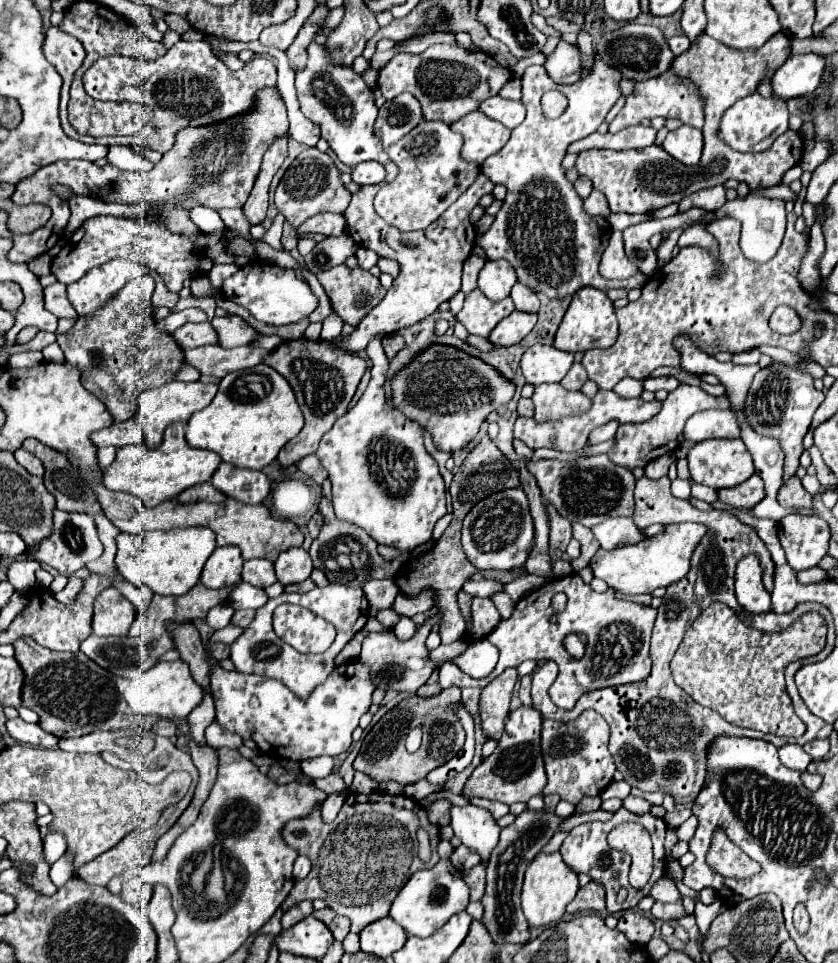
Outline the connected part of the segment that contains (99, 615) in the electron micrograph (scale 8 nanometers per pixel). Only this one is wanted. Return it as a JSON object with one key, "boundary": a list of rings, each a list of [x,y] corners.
{"boundary":[[[113,586],[95,598],[93,608],[95,636],[125,636],[135,620],[135,606]]]}

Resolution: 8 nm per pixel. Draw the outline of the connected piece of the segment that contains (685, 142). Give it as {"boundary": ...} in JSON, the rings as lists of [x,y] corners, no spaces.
{"boundary":[[[681,126],[671,130],[663,142],[663,150],[669,152],[675,160],[693,166],[701,158],[703,150],[703,134],[693,126]]]}

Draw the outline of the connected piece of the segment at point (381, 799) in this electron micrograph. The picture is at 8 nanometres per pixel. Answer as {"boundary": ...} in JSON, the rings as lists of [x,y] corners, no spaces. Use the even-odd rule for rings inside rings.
{"boundary":[[[377,790],[371,794],[349,794],[339,816],[331,824],[325,824],[319,812],[307,820],[291,820],[283,830],[283,838],[299,854],[307,856],[313,862],[313,868],[307,878],[293,884],[287,900],[277,908],[271,920],[259,928],[259,934],[277,936],[281,932],[281,916],[285,910],[297,902],[315,898],[323,898],[331,910],[347,916],[351,920],[351,932],[361,932],[367,924],[389,914],[395,896],[411,874],[439,862],[437,844],[441,840],[439,828],[429,822],[427,812],[419,802],[405,794],[389,796]],[[417,828],[425,828],[431,836],[433,858],[427,864],[417,856]]]}

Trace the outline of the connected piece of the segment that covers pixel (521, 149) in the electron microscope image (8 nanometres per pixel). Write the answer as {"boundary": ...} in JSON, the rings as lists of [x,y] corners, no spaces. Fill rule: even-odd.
{"boundary":[[[595,60],[589,78],[569,86],[555,84],[547,72],[543,72],[543,66],[529,66],[521,76],[521,102],[527,108],[527,118],[511,132],[503,150],[481,164],[481,172],[493,184],[503,184],[507,188],[507,196],[491,228],[477,238],[477,246],[483,248],[489,260],[503,258],[511,262],[521,284],[535,292],[543,292],[549,298],[565,298],[583,286],[607,292],[611,288],[643,288],[647,282],[647,276],[640,271],[629,280],[605,280],[599,276],[599,258],[611,236],[609,222],[583,210],[583,200],[561,166],[569,144],[593,134],[611,106],[621,98],[619,80],[619,72],[607,68],[603,60]],[[549,90],[559,90],[567,96],[567,108],[557,120],[549,120],[541,114],[539,100]]]}

